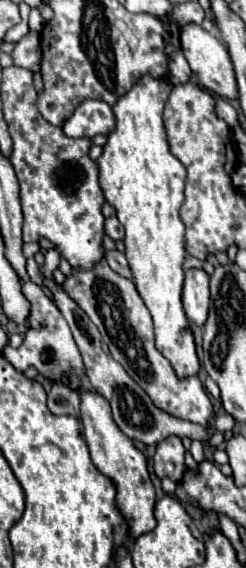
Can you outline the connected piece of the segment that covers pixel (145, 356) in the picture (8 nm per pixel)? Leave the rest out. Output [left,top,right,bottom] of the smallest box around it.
[62,260,212,426]

